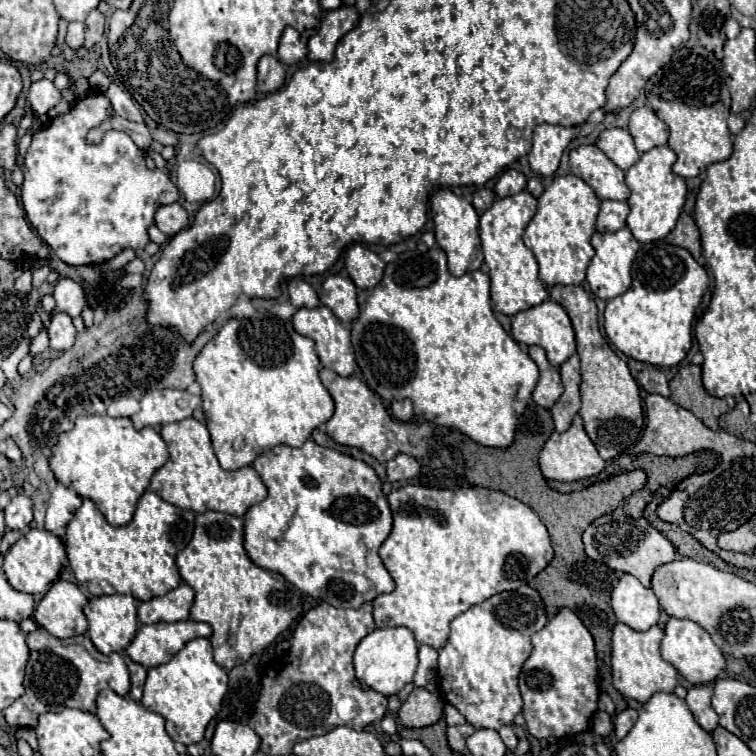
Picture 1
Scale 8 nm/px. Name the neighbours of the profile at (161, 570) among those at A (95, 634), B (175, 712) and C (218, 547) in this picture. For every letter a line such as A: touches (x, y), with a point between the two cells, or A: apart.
A: touches (117, 593)
B: apart
C: touches (183, 549)

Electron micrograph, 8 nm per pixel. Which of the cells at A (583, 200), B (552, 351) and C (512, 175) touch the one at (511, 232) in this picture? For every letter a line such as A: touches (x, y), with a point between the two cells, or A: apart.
A: touches (530, 249)
B: touches (530, 307)
C: touches (511, 195)

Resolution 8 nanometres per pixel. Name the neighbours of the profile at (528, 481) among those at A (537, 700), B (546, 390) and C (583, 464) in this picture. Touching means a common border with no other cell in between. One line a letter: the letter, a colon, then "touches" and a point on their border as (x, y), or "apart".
A: touches (589, 633)
B: touches (539, 405)
C: touches (539, 454)

